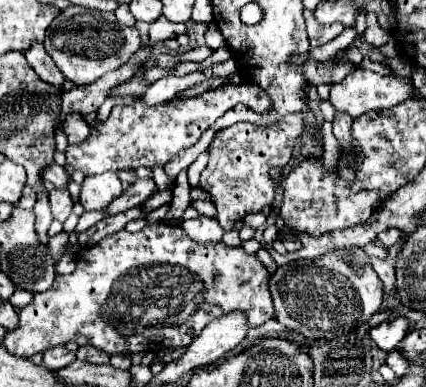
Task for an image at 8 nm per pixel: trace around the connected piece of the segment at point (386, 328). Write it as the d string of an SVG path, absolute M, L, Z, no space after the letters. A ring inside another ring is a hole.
M387 318L385 322L369 330L369 336L375 342L375 346L385 352L391 352L393 348L397 348L397 344L405 338L405 334L407 334L405 318Z

